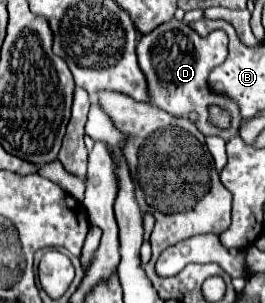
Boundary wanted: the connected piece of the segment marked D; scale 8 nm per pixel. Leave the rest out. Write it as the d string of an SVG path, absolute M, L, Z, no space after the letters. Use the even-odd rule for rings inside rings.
M171 20L161 26L157 26L153 32L145 34L139 44L137 44L137 56L139 56L139 66L147 74L147 82L151 86L151 104L157 108L163 108L169 114L183 116L195 110L199 114L199 124L201 132L205 136L221 136L223 140L231 138L231 134L239 132L239 108L231 98L219 96L209 90L207 86L207 76L209 72L219 66L229 52L229 38L223 30L213 30L209 36L201 38L195 34L185 22L181 20ZM209 106L221 106L223 110L231 112L231 126L229 128L217 128L209 120Z

